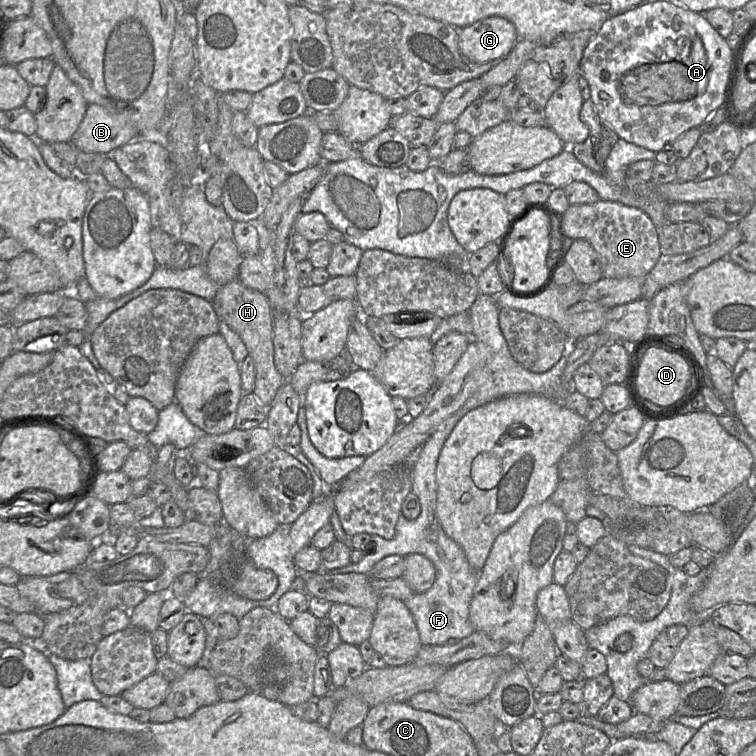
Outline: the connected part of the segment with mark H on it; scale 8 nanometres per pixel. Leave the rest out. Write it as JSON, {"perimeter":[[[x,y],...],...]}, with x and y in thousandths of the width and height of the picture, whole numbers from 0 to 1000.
{"perimeter":[[[312,368],[288,381],[280,402],[290,425],[298,426],[316,443],[325,458],[328,470],[335,474],[337,508],[333,520],[348,537],[356,538],[366,517],[378,503],[366,491],[362,481],[361,426],[353,394],[345,386],[325,380]]]}

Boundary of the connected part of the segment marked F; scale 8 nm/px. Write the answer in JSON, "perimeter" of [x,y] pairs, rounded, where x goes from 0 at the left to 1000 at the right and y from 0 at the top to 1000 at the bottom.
{"perimeter":[[[604,542],[590,553],[548,603],[544,649],[554,659],[557,668],[556,681],[549,688],[540,688],[530,679],[522,696],[522,709],[519,713],[491,708],[492,717],[481,729],[483,735],[475,745],[463,745],[456,750],[435,755],[426,753],[426,757],[439,759],[489,759],[495,747],[511,735],[530,734],[536,737],[546,731],[563,735],[575,749],[575,770],[566,782],[548,784],[541,792],[534,795],[546,813],[558,853],[589,853],[599,851],[622,841],[630,835],[620,819],[620,803],[634,757],[623,750],[611,724],[589,705],[577,677],[577,619],[579,606],[589,583],[603,561],[615,549],[615,546],[606,546]]]}

